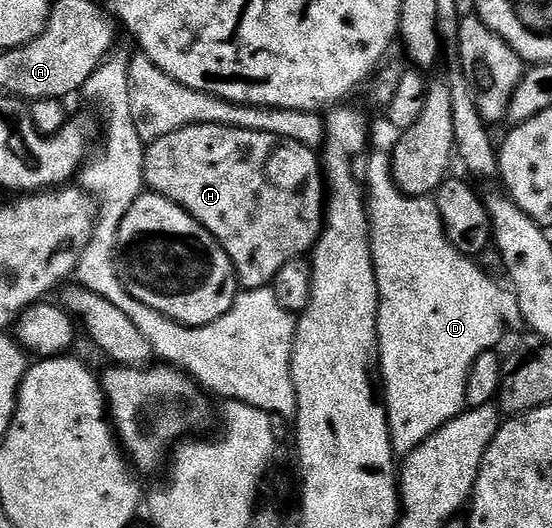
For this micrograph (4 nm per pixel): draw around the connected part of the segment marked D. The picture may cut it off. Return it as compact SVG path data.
M372 151L366 157L367 160L367 180L365 176L365 195L367 198L367 220L371 223L371 257L375 267L375 277L379 287L379 362L378 371L381 373L381 395L383 402L387 406L387 421L389 422L389 434L391 435L391 445L395 451L396 457L405 458L421 442L428 440L433 433L441 430L453 418L457 418L467 408L467 399L465 398L465 386L469 378L469 370L473 362L481 354L498 349L499 343L510 334L514 328L522 329L524 327L521 306L517 302L514 291L510 287L502 288L498 279L492 279L482 269L478 267L472 257L461 254L449 242L449 238L443 229L443 223L439 217L439 211L435 205L434 199L425 196L406 196L391 176L391 157L386 151Z

